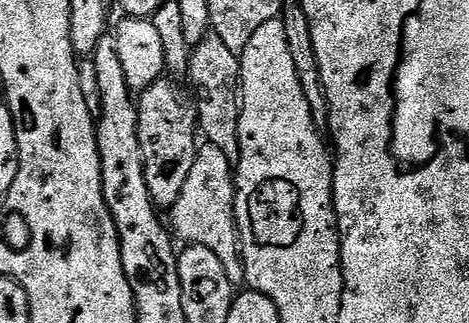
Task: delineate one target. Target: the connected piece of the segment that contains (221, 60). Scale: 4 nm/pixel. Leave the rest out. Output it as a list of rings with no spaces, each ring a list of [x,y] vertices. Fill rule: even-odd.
[[[212,34],[204,36],[199,43],[192,45],[189,53],[189,71],[187,81],[197,95],[195,112],[200,135],[207,139],[208,147],[223,150],[231,162],[239,154],[239,85],[241,82],[241,62],[235,53],[223,46],[223,38]],[[205,135],[205,136],[204,136]]]

